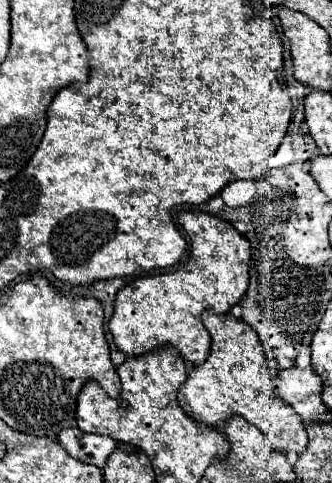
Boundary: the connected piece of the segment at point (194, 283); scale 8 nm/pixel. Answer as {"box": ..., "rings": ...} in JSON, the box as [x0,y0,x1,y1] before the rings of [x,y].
{"box":[108,211,248,365],"rings":[[[182,211],[178,217],[192,245],[190,259],[172,273],[138,277],[116,295],[114,315],[108,327],[118,351],[128,357],[172,345],[184,361],[202,365],[210,353],[210,333],[202,325],[202,313],[206,309],[214,309],[220,315],[228,313],[248,291],[248,239],[242,237],[232,223],[208,213],[198,213],[202,211]]]}

